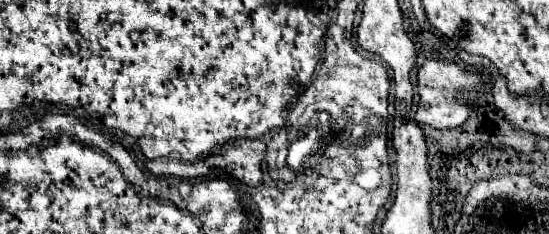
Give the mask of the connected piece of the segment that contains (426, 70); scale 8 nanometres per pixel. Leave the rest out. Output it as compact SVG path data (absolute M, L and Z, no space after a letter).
M424 61L424 65L418 69L418 91L420 91L420 103L414 119L422 125L434 127L434 129L454 129L460 127L472 113L474 105L464 105L458 101L458 95L462 91L480 89L482 81L478 73L468 73L460 69L452 61Z

